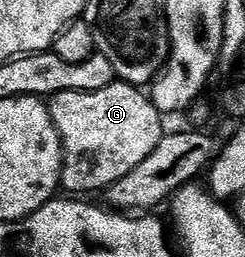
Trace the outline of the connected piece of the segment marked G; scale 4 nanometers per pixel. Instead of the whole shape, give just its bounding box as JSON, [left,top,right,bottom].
[49,80,164,196]

